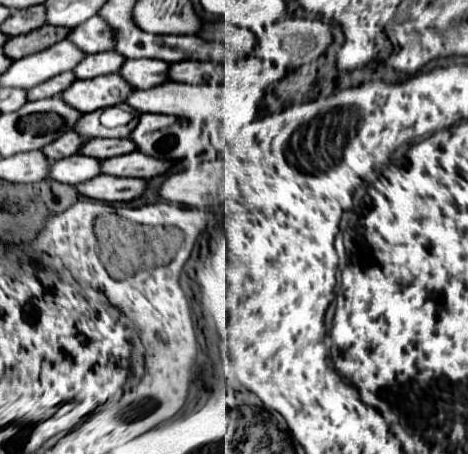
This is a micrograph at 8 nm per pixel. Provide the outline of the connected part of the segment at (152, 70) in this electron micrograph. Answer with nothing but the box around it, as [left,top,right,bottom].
[119,59,169,89]

